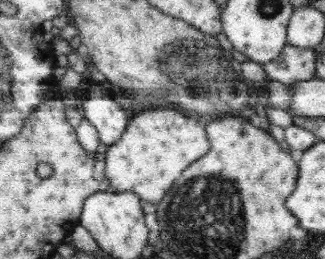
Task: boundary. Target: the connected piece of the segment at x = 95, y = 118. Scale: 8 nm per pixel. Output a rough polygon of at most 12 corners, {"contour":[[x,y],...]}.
{"contour":[[91,86],[84,118],[111,146],[127,129],[127,114],[109,90]]}

